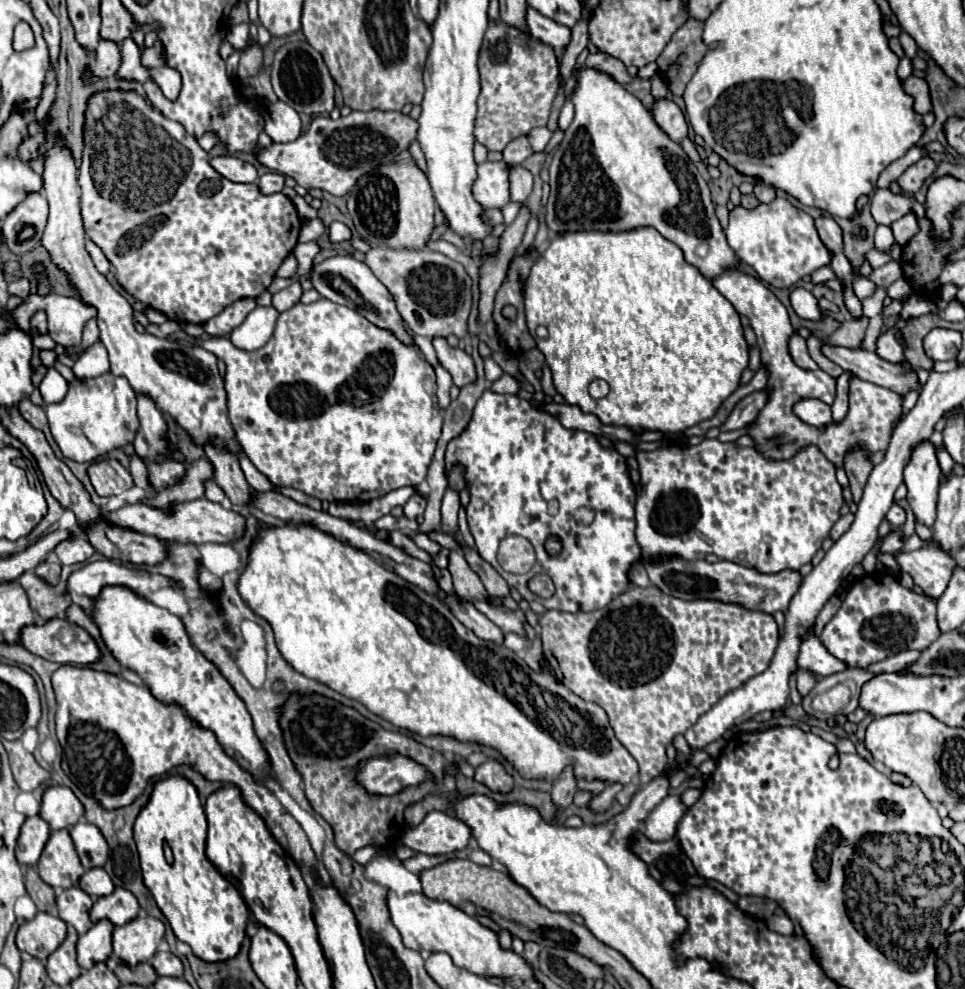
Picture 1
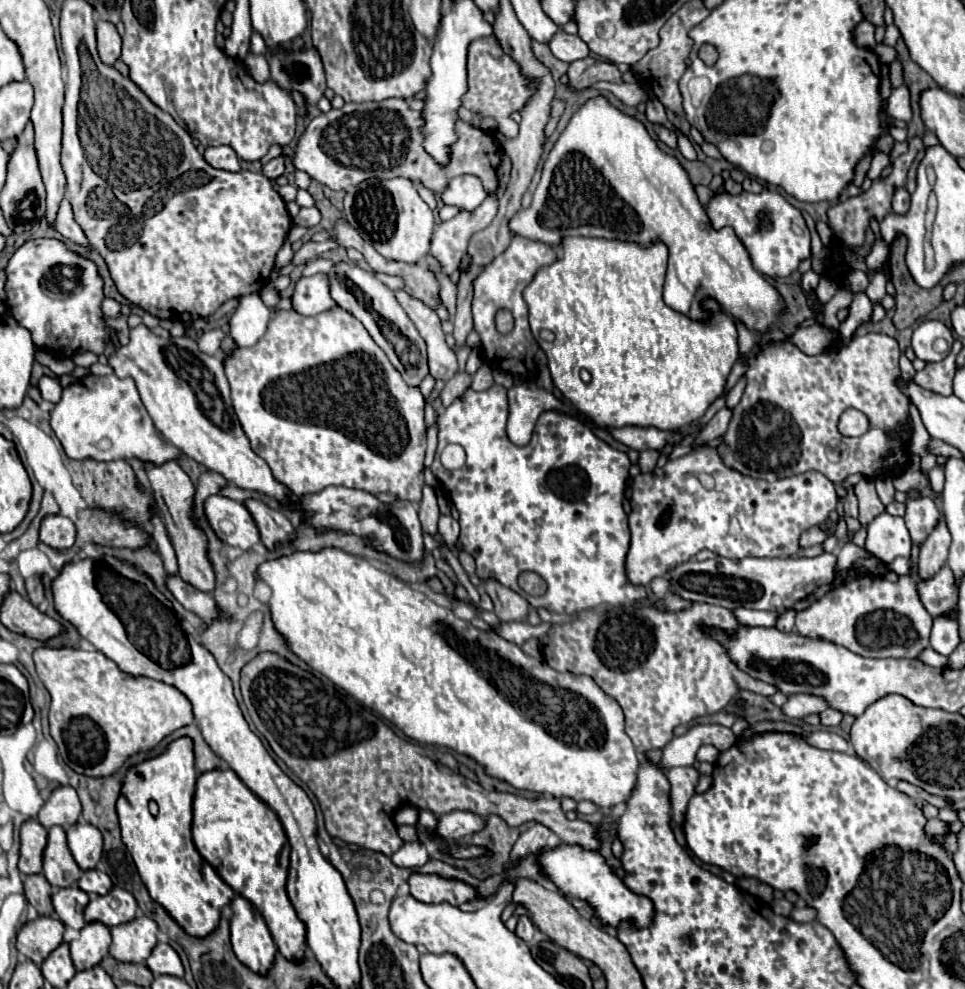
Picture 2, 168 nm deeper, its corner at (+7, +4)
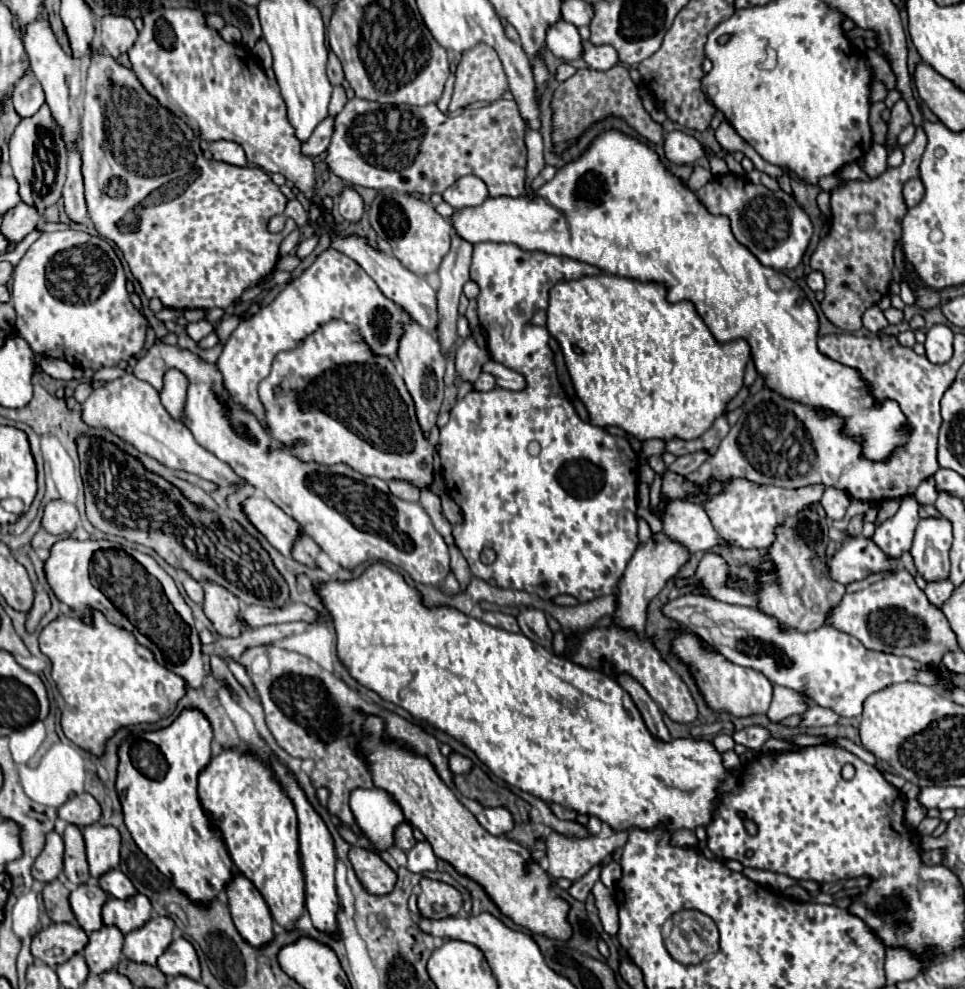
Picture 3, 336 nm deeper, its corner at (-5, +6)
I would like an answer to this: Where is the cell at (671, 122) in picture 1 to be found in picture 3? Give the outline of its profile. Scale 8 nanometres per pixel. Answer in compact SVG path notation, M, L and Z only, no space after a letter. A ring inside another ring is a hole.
M669 132L665 136L665 142L663 142L663 150L665 150L665 158L673 164L695 164L697 158L701 158L705 152L703 152L703 146L689 134L685 132Z

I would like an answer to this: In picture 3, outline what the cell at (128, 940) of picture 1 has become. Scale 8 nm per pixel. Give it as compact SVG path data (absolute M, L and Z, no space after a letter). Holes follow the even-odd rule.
M153 916L145 926L125 936L123 954L133 962L155 966L157 958L169 948L173 934L173 920L167 916Z

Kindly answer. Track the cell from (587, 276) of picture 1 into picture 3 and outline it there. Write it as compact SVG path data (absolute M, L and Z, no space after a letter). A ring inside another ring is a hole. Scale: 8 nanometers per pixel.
M597 274L597 276L583 276L581 280L569 280L569 282L559 282L551 288L549 292L549 308L547 308L547 328L551 332L551 336L557 338L557 342L561 344L563 356L565 356L565 364L567 370L571 374L573 386L577 396L581 398L581 402L585 404L587 412L589 412L589 420L595 426L619 426L625 432L633 434L639 440L651 440L651 438L661 438L665 442L673 440L673 438L681 438L681 440L695 440L699 438L703 432L707 432L715 418L719 418L727 406L727 402L741 390L743 386L743 372L745 372L745 364L751 356L749 352L749 344L745 340L733 340L727 344L719 344L709 328L705 326L705 322L701 320L701 316L697 314L695 306L691 302L677 302L671 304L665 298L665 288L661 284L653 284L653 282L639 282L633 278L621 278L621 276L609 276L609 274Z

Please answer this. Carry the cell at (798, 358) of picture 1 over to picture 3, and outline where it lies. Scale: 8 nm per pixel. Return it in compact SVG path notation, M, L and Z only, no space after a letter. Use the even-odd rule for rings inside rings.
M915 134L903 148L905 160L901 166L887 168L881 176L871 180L843 180L841 186L831 190L831 226L811 254L809 266L825 276L825 298L821 308L841 330L859 330L863 312L889 292L895 266L893 250L901 238L901 220L907 212L901 188L907 180L919 176L919 162L925 146L925 134Z

